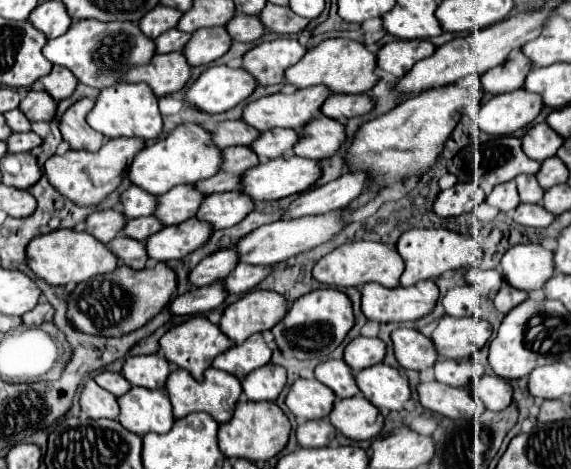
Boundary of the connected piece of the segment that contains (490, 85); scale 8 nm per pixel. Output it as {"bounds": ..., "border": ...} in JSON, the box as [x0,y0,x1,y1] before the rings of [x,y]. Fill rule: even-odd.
{"bounds":[482,49,532,95],"border":[[[516,49],[514,53],[510,53],[510,57],[502,65],[498,65],[482,75],[484,91],[490,95],[500,95],[506,91],[520,89],[530,67],[532,67],[530,61],[526,61],[526,57],[522,57],[522,51]]]}

